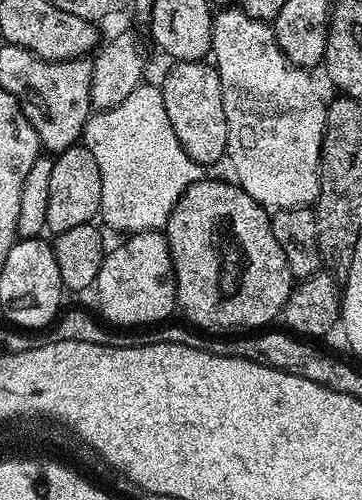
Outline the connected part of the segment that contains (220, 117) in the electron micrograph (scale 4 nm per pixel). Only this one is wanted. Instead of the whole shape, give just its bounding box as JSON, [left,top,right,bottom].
[159,60,228,166]

